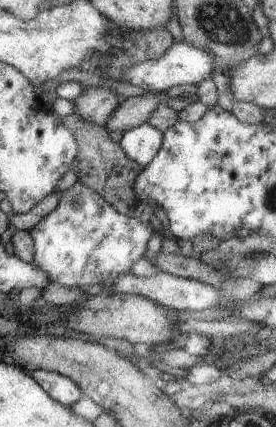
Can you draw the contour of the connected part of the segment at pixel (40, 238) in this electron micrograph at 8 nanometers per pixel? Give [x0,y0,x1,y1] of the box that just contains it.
[29,181,153,288]

